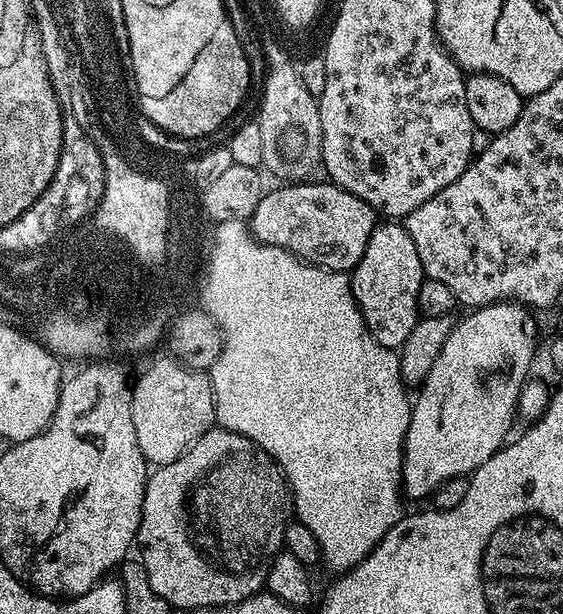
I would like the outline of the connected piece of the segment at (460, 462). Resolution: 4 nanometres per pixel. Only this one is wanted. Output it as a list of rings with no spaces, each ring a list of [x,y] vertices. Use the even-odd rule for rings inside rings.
[[[498,301],[495,305],[482,305],[466,313],[469,314],[461,322],[458,320],[452,331],[447,335],[447,343],[443,343],[443,351],[439,351],[439,359],[435,359],[435,367],[431,367],[431,371],[421,382],[416,390],[416,393],[418,392],[417,397],[415,393],[415,400],[411,405],[409,426],[407,427],[405,447],[401,459],[401,483],[404,496],[408,500],[409,497],[413,501],[421,501],[424,497],[432,498],[437,490],[448,484],[449,481],[473,474],[480,465],[487,463],[500,449],[505,448],[511,434],[514,432],[514,430],[512,431],[513,416],[516,418],[519,413],[521,388],[530,380],[529,368],[532,367],[533,356],[537,353],[537,325],[533,322],[532,317],[534,314],[524,304],[516,301]]]

